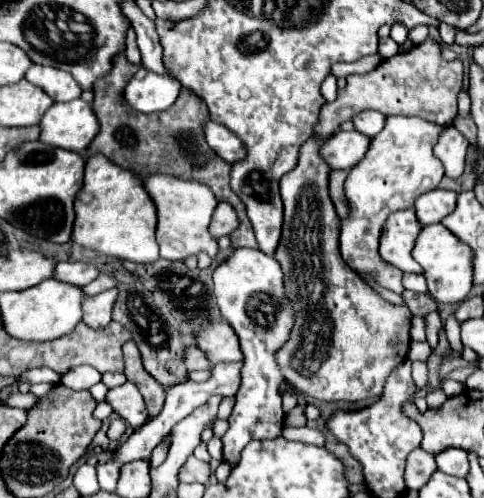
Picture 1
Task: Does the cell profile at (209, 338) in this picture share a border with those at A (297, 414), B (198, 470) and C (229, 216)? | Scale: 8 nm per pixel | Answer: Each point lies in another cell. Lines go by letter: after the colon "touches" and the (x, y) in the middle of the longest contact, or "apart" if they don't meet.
A: apart
B: apart
C: apart

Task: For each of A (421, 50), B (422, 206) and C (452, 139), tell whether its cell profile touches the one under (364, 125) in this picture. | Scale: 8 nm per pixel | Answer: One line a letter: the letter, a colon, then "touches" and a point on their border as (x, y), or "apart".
A: touches (369, 109)
B: apart
C: apart

